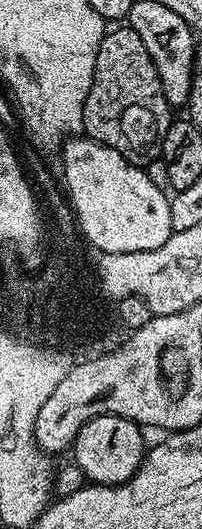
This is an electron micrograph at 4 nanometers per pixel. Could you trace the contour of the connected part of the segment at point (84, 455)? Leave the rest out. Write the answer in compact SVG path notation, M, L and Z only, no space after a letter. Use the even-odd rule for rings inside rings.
M103 414L90 420L78 432L74 443L76 462L85 474L87 481L102 486L119 486L121 482L128 482L136 474L136 470L144 463L146 445L141 427L128 418Z

